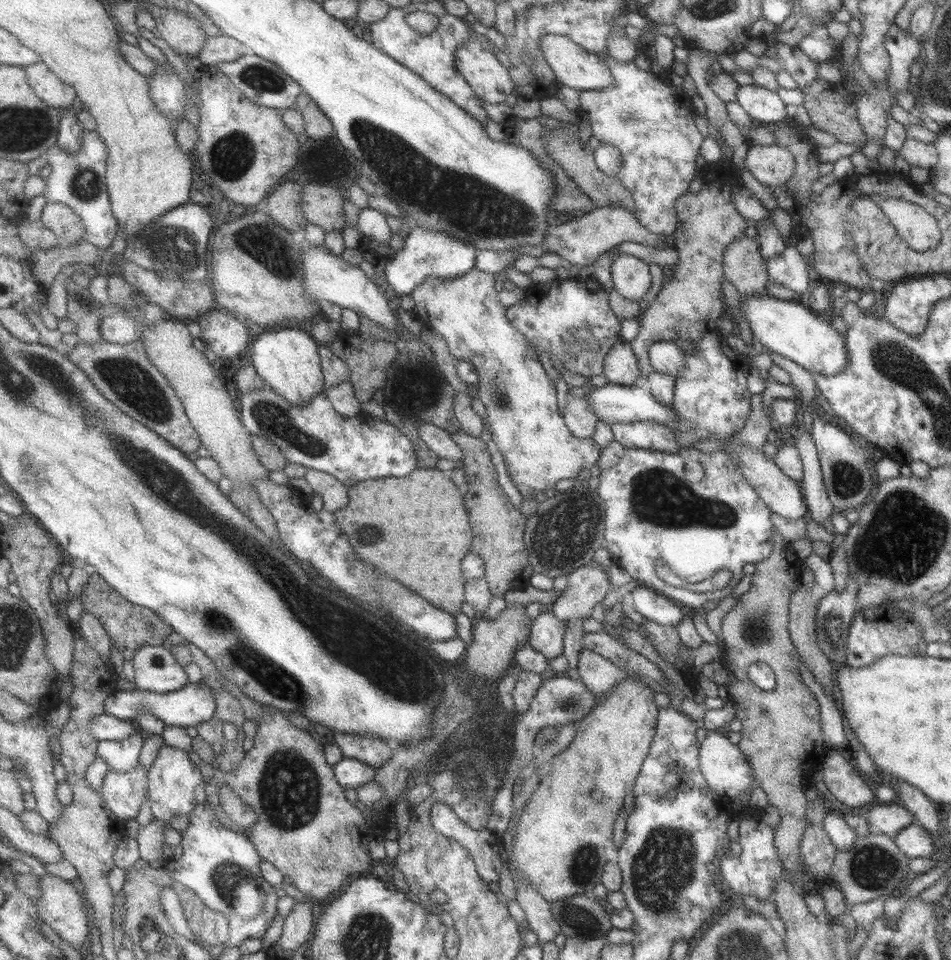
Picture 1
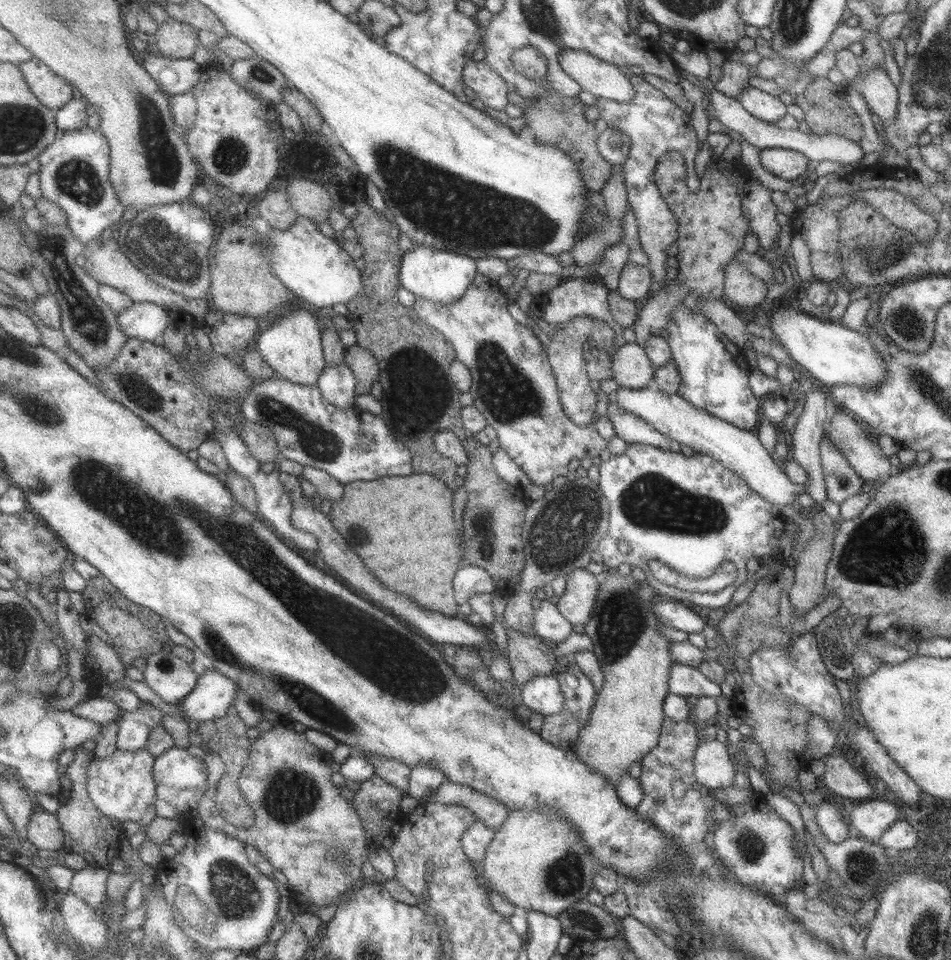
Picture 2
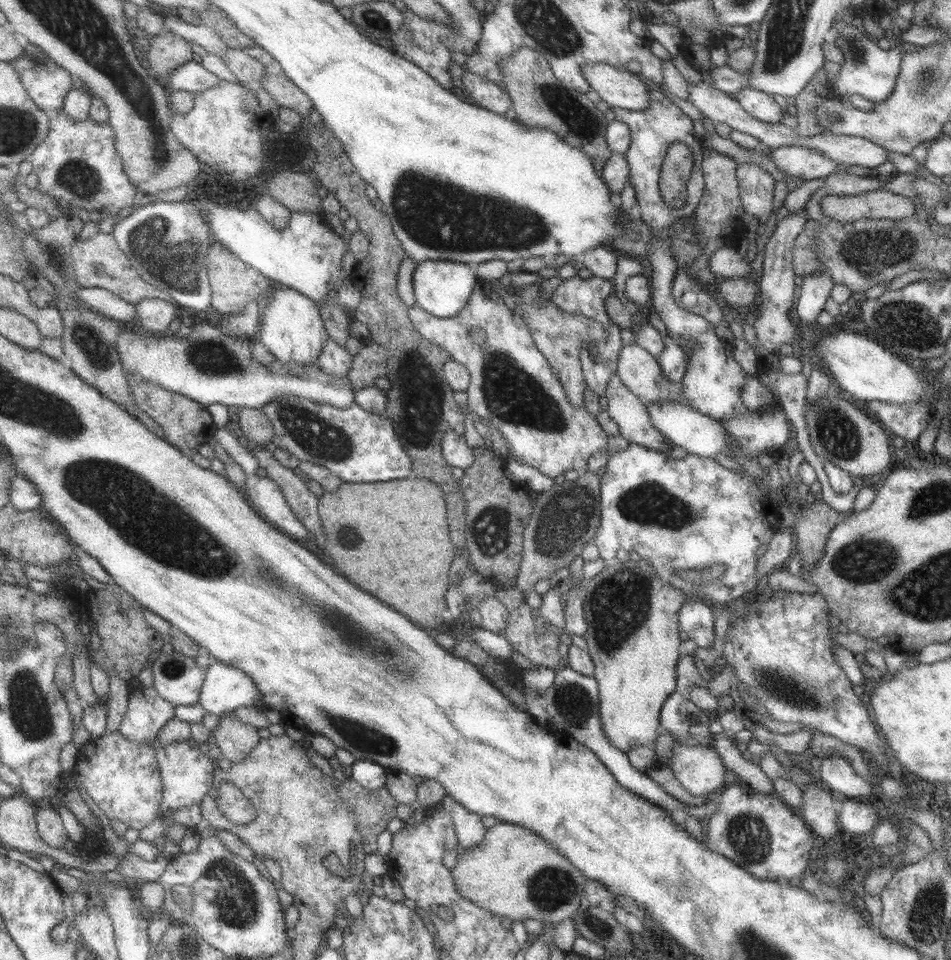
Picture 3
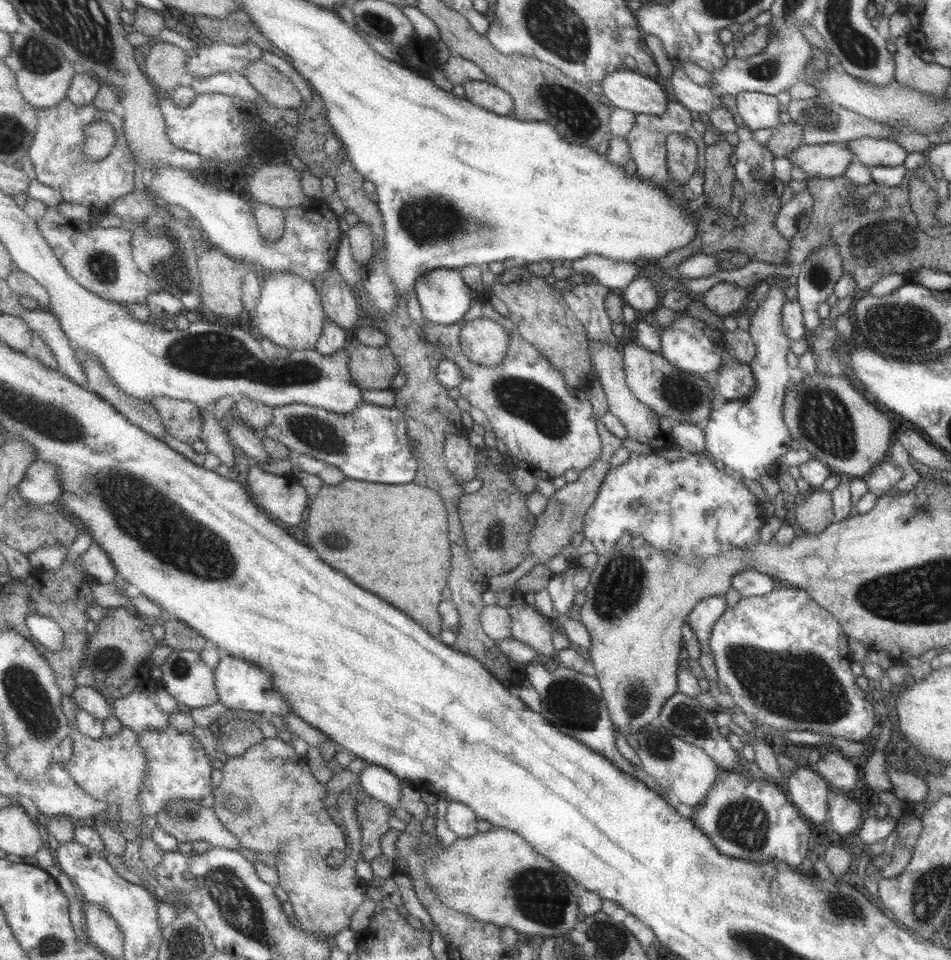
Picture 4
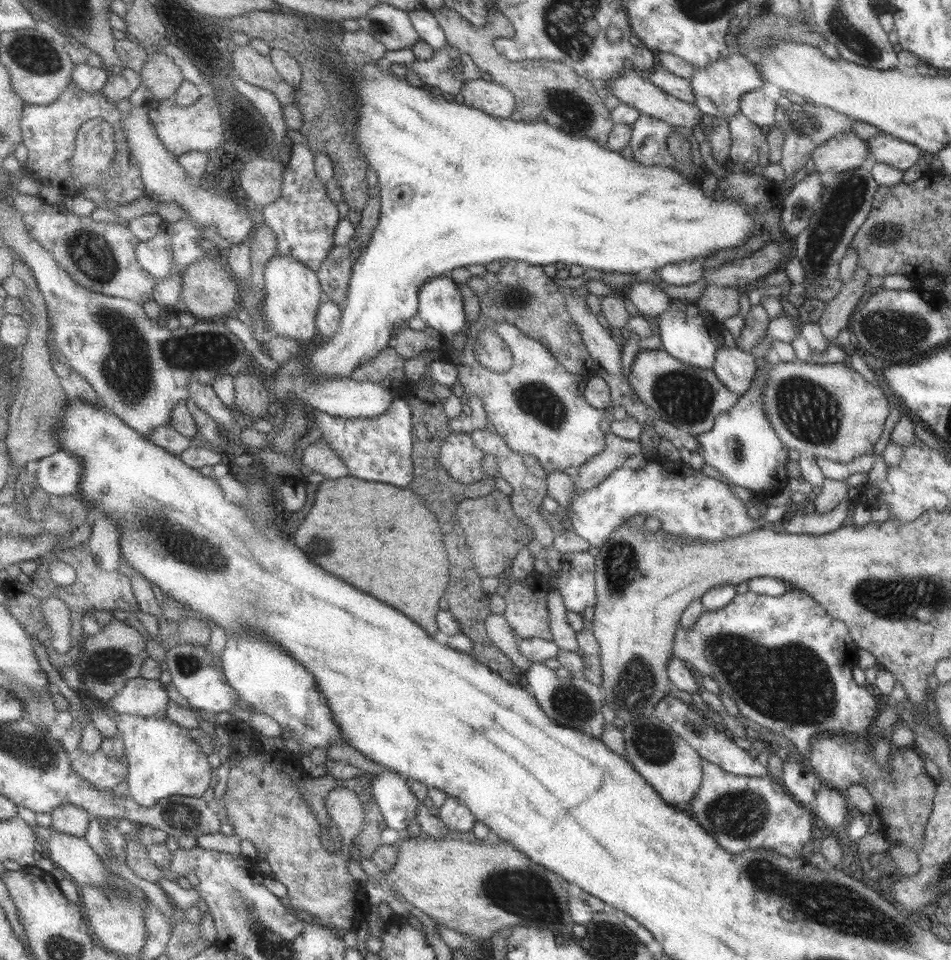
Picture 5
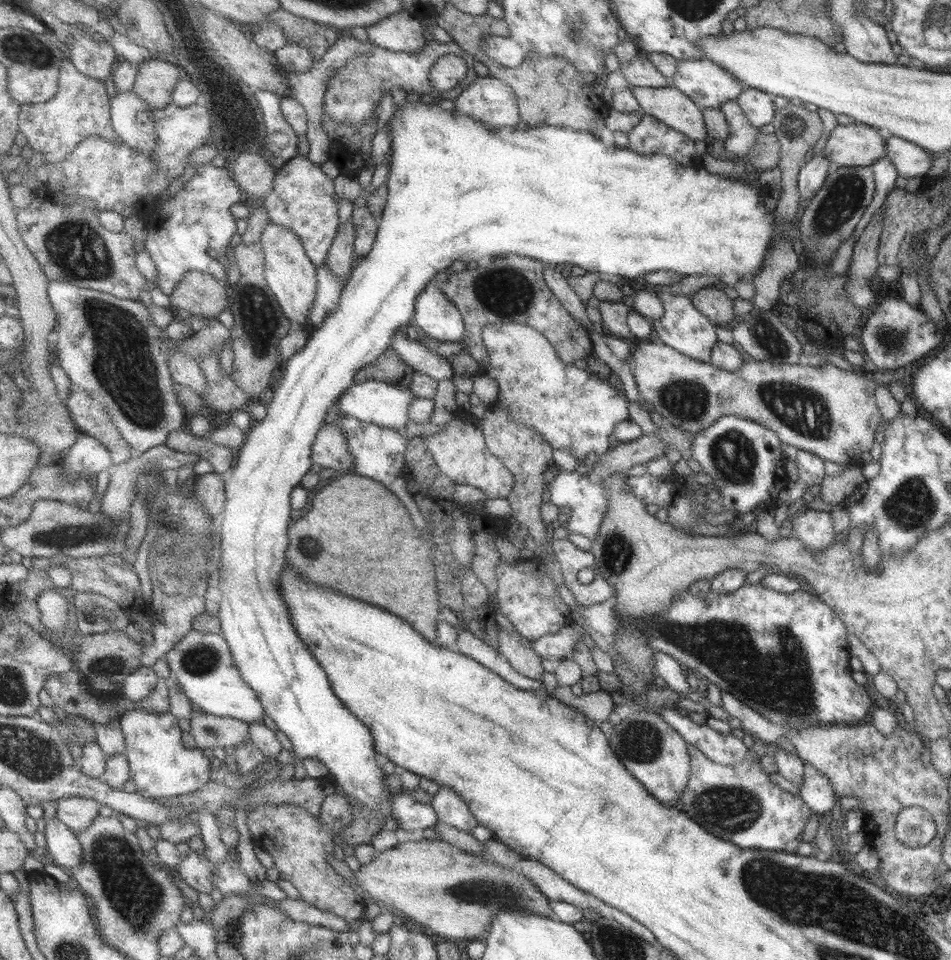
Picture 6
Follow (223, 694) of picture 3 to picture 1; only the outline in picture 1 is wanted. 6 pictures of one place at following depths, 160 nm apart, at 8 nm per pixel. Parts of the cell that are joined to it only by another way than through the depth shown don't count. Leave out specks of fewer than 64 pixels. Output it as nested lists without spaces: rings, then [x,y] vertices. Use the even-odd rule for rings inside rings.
[[[203,682],[189,684],[183,690],[177,692],[169,692],[169,694],[161,694],[159,692],[149,692],[137,688],[133,692],[124,692],[123,690],[115,690],[109,694],[105,701],[105,712],[121,718],[121,720],[135,720],[140,714],[151,713],[157,719],[166,725],[175,726],[199,726],[202,722],[207,722],[217,717],[217,696],[213,695],[213,691]]]

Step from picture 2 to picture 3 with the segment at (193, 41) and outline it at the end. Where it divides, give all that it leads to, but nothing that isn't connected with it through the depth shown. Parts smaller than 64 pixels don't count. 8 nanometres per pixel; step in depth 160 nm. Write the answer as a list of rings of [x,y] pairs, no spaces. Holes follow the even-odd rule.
[[[165,29],[150,42],[148,62],[151,74],[161,81],[189,61],[193,61],[193,50],[185,37]]]

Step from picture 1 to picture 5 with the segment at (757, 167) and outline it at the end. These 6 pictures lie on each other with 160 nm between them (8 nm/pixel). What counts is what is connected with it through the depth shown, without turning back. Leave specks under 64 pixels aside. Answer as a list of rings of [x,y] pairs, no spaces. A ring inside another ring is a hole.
[[[842,132],[817,146],[811,154],[815,171],[837,175],[846,170],[858,168],[869,156],[867,143],[859,139],[855,132]]]

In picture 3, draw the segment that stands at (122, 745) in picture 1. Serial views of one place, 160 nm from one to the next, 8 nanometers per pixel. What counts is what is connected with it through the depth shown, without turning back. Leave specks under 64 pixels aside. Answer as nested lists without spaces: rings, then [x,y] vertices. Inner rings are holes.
[[[154,686],[133,691],[120,731],[133,742],[153,745],[161,729],[176,717],[177,707],[162,698]]]

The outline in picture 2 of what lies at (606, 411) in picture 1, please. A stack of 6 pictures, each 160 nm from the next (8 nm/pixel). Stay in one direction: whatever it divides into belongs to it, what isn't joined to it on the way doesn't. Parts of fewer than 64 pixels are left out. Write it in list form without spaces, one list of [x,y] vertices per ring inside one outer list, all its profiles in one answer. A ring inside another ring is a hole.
[[[652,385],[638,389],[618,386],[614,392],[609,394],[609,402],[613,402],[621,410],[648,422],[657,432],[664,434],[670,440],[691,447],[693,452],[710,456],[727,470],[732,470],[753,492],[778,509],[790,505],[796,507],[796,497],[799,492],[803,492],[803,486],[791,482],[782,471],[783,467],[775,465],[769,452],[760,445],[755,431],[741,430],[691,406],[679,395],[657,391]]]

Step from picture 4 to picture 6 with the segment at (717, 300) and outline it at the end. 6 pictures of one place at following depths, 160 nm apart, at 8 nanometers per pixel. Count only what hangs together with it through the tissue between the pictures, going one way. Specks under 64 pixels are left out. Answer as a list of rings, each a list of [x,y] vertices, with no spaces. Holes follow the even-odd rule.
[[[706,287],[695,292],[690,298],[691,304],[704,314],[714,325],[724,326],[729,320],[738,317],[733,312],[733,301],[727,298],[721,287]]]

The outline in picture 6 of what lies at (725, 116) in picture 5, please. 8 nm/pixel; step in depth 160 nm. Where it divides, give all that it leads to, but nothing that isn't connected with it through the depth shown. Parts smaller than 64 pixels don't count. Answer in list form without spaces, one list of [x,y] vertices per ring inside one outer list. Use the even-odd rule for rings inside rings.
[[[677,61],[677,70],[671,78],[673,87],[680,90],[700,108],[720,108],[720,104],[735,100],[743,84],[715,61]]]

